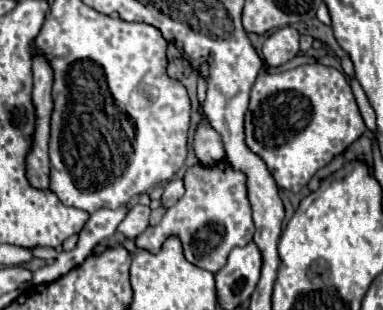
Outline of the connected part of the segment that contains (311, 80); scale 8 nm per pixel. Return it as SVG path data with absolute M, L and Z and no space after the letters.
M310 63L282 73L262 71L252 87L250 109L246 113L246 143L256 155L262 157L280 189L298 193L302 187L308 185L318 169L326 167L336 155L344 153L348 145L352 145L364 131L366 125L356 107L352 89L344 73L334 67Z

